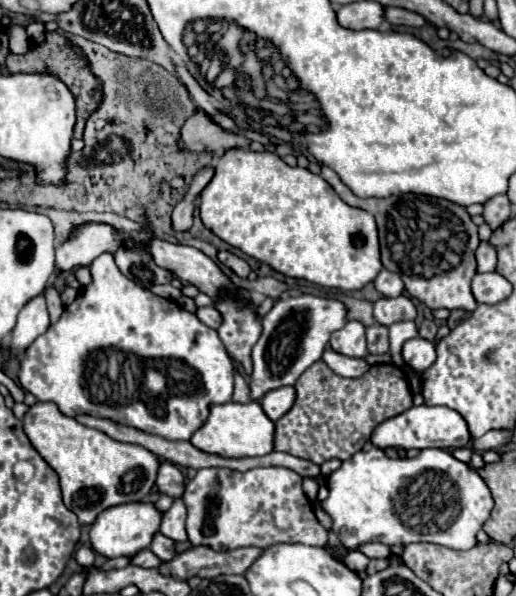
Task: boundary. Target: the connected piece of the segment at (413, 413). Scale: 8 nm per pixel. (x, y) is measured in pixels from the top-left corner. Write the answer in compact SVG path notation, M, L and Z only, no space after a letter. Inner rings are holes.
M425 404L423 406L413 406L407 412L381 422L371 434L373 446L377 446L381 450L385 450L385 448L403 448L403 450L441 448L441 450L455 450L455 448L467 446L469 440L471 440L471 434L467 430L467 424L457 412L453 412L451 408L445 408L445 406L429 408Z

